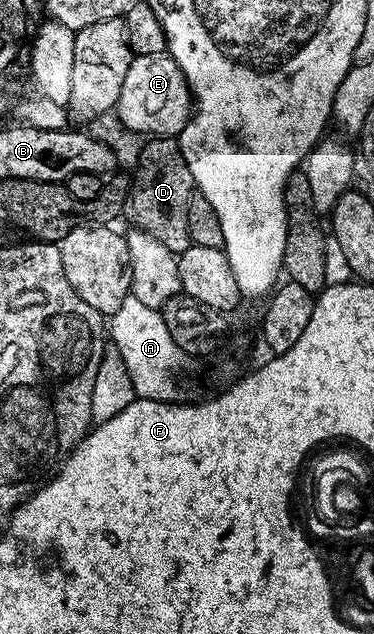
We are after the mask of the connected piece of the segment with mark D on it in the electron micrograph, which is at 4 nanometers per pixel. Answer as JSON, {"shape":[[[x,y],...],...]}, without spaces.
{"shape":[[[151,137],[139,151],[127,189],[126,218],[131,218],[130,226],[136,231],[149,233],[149,237],[161,241],[165,249],[173,252],[189,249],[193,244],[189,237],[189,201],[196,194],[193,173],[185,165],[183,148],[175,137]]]}

